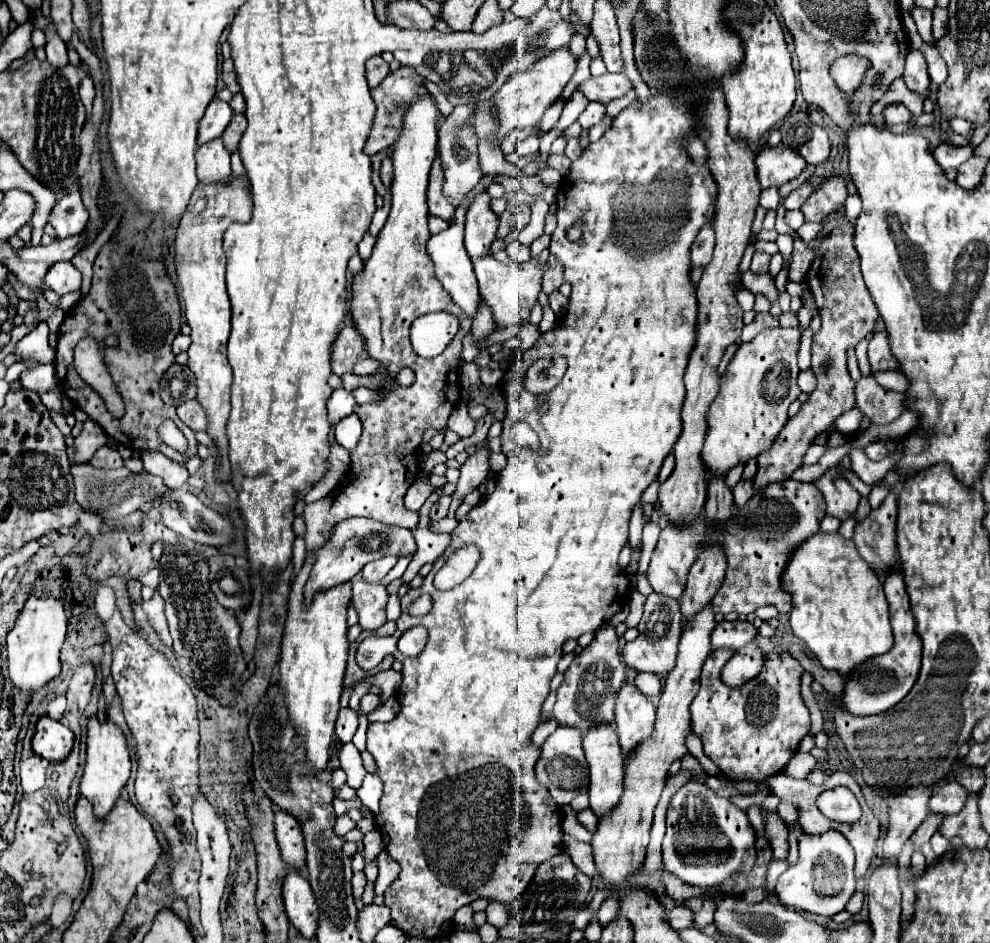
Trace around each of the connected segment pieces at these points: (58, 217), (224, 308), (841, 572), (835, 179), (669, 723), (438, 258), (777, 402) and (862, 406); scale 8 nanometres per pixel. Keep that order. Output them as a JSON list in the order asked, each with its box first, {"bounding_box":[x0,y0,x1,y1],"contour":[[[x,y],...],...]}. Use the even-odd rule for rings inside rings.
[{"bounding_box":[47,191,87,239],"contour":[[[79,191],[65,193],[49,213],[47,223],[55,229],[57,239],[67,239],[73,235],[81,235],[87,223],[87,209],[83,207]]]},{"bounding_box":[175,175,253,479],"contour":[[[233,175],[229,181],[223,181],[223,183],[199,183],[199,187],[197,187],[197,191],[195,191],[197,195],[201,195],[201,197],[205,197],[207,199],[207,205],[205,205],[205,209],[193,219],[195,223],[193,225],[185,225],[185,219],[183,219],[183,225],[179,225],[179,229],[177,229],[177,239],[175,239],[175,269],[177,269],[177,279],[179,279],[179,289],[181,289],[181,297],[183,297],[183,303],[185,303],[185,319],[187,319],[187,325],[191,327],[191,345],[189,345],[189,369],[195,373],[195,377],[197,377],[197,387],[199,387],[199,391],[197,391],[197,399],[199,399],[199,403],[203,405],[203,409],[207,411],[207,415],[209,415],[209,427],[207,427],[207,433],[211,435],[211,439],[215,441],[215,447],[221,451],[221,455],[223,455],[223,467],[221,467],[221,477],[223,479],[229,479],[231,475],[231,467],[229,467],[229,463],[227,463],[227,437],[225,437],[225,423],[227,423],[227,415],[229,415],[231,410],[230,404],[230,393],[231,393],[231,367],[229,367],[229,363],[227,363],[227,339],[229,339],[229,329],[231,329],[231,305],[229,305],[229,297],[227,297],[227,289],[225,289],[225,253],[223,253],[223,247],[221,247],[221,243],[223,243],[223,233],[225,233],[225,229],[227,229],[227,225],[231,225],[233,221],[241,221],[241,223],[247,223],[249,219],[251,219],[251,211],[253,211],[253,199],[251,199],[251,187],[249,187],[249,181],[247,181],[247,177],[245,175]]]},{"bounding_box":[781,531,893,677],"contour":[[[817,531],[815,535],[799,543],[791,551],[789,561],[781,573],[781,589],[791,593],[791,597],[795,599],[789,615],[793,633],[807,645],[807,649],[819,659],[825,669],[837,669],[843,677],[847,677],[865,659],[891,649],[893,635],[881,581],[877,579],[875,569],[859,555],[855,543],[851,539],[845,539],[841,533]]]},{"bounding_box":[801,175,847,221],"contour":[[[841,175],[827,177],[821,187],[813,191],[813,195],[803,203],[801,211],[805,221],[825,221],[833,211],[841,209],[847,199],[847,179]]]},{"bounding_box":[591,603,715,887],"contour":[[[711,603],[705,605],[703,611],[699,611],[695,617],[691,617],[683,623],[677,663],[675,663],[673,671],[667,673],[665,689],[659,699],[655,735],[649,741],[645,741],[643,747],[639,747],[639,751],[635,755],[631,755],[631,759],[627,759],[623,797],[617,803],[615,811],[611,811],[611,815],[607,815],[607,819],[599,821],[599,827],[593,835],[591,845],[593,845],[593,859],[597,865],[597,871],[603,879],[611,879],[609,885],[613,885],[613,887],[617,887],[623,879],[627,879],[631,873],[635,873],[643,865],[645,851],[649,845],[649,829],[653,823],[653,811],[655,811],[661,791],[665,787],[667,769],[675,759],[681,759],[687,753],[685,735],[691,731],[689,729],[691,727],[689,705],[699,691],[701,667],[711,653],[711,631],[713,629],[715,629],[715,613],[713,613]]]},{"bounding_box":[427,175,494,319],"contour":[[[484,175],[477,187],[473,187],[467,195],[465,195],[465,203],[461,207],[457,207],[457,223],[453,223],[451,227],[447,227],[445,231],[437,233],[437,235],[431,235],[429,243],[427,243],[427,251],[435,263],[435,275],[437,279],[441,281],[441,285],[445,287],[445,291],[451,295],[451,299],[455,301],[455,305],[461,307],[461,311],[469,317],[469,319],[475,319],[477,315],[477,309],[481,305],[481,295],[479,295],[479,287],[477,287],[477,279],[475,279],[475,271],[473,271],[473,263],[465,251],[465,245],[463,245],[463,227],[465,227],[465,215],[467,215],[467,209],[471,207],[471,203],[477,199],[479,191],[483,193],[486,188],[494,183],[494,176]]]},{"bounding_box":[701,329,801,479],"contour":[[[763,329],[753,341],[739,345],[707,413],[707,435],[701,451],[707,479],[723,477],[735,465],[771,449],[771,443],[789,419],[789,405],[801,395],[797,385],[799,337],[799,329]]]},{"bounding_box":[855,375,903,423],"contour":[[[873,375],[862,376],[855,387],[856,407],[873,423],[891,423],[903,413],[903,393],[883,389]]]}]

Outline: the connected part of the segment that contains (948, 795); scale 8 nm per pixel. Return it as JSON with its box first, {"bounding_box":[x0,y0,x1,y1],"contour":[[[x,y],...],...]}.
{"bounding_box":[929,779,967,817],"contour":[[[951,779],[935,789],[929,801],[929,813],[943,817],[957,815],[963,809],[965,799],[967,799],[967,791],[955,779]]]}

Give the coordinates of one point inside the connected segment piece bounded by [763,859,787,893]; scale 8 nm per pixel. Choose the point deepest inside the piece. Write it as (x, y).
(776, 868)

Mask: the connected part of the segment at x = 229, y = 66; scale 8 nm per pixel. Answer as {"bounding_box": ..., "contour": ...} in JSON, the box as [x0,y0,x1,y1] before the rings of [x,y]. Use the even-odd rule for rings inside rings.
{"bounding_box":[221,59,239,93],"contour":[[[225,59],[223,61],[221,75],[223,75],[225,85],[231,89],[231,93],[239,93],[239,81],[237,81],[237,73],[235,73],[235,67],[233,67],[233,61],[231,59]]]}

